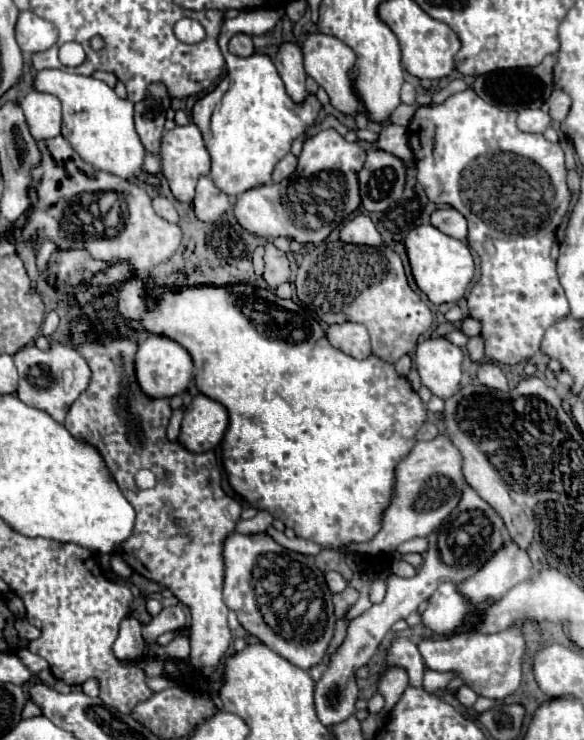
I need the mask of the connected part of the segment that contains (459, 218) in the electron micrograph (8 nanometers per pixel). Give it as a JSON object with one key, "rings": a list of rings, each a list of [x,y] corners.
{"rings":[[[455,208],[435,210],[431,214],[431,224],[437,226],[443,234],[449,234],[449,236],[453,236],[457,240],[465,240],[467,238],[467,220]]]}

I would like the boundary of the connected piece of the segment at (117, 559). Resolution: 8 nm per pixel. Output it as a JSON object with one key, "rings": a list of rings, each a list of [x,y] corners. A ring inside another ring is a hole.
{"rings":[[[111,554],[111,570],[117,574],[117,576],[121,576],[121,578],[129,578],[131,576],[131,568],[129,568],[129,564],[119,556],[119,554]]]}

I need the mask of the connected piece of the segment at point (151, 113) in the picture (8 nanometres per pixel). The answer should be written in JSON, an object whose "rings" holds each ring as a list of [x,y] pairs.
{"rings":[[[155,82],[147,88],[147,96],[135,104],[135,128],[147,152],[159,154],[165,112],[171,106],[171,98],[163,82]]]}

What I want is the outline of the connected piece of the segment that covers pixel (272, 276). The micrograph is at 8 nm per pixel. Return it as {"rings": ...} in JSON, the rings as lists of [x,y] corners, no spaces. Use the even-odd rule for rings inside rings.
{"rings":[[[269,240],[263,242],[265,246],[265,282],[271,290],[275,290],[279,284],[287,282],[289,280],[289,274],[291,274],[291,264],[289,264],[289,258],[285,252],[281,252],[279,248],[275,248],[275,244],[271,244]]]}

